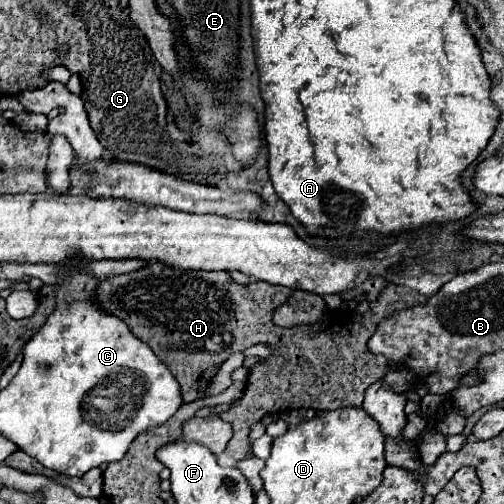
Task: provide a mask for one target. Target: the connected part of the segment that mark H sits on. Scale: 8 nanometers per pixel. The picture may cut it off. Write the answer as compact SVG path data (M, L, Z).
M151 263L135 273L127 275L115 275L99 283L97 287L97 299L99 305L111 315L117 315L123 319L135 337L139 337L143 343L147 343L153 353L169 367L173 377L179 381L183 403L191 403L195 399L205 399L209 395L211 381L215 379L219 367L227 361L227 357L235 351L243 351L251 345L265 343L273 349L273 355L265 357L265 361L251 367L251 375L247 377L247 385L243 395L231 403L229 411L221 413L223 421L229 421L233 425L233 437L225 449L225 453L233 459L245 459L251 449L251 441L247 439L249 429L253 423L261 421L265 415L275 415L289 409L335 409L335 407L361 407L363 403L363 391L373 383L387 375L387 359L383 355L375 355L369 351L367 341L375 333L381 319L390 317L395 311L425 305L427 297L419 295L417 291L390 283L378 296L371 309L355 317L349 311L343 311L343 319L337 317L333 311L325 315L323 321L307 323L307 325L295 325L295 327L277 327L273 323L273 311L279 305L285 305L287 299L293 295L293 291L285 287L275 287L269 283L263 283L263 287L249 287L235 283L227 271L193 271L193 269L175 269L165 263Z

